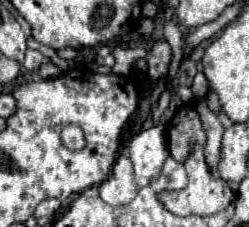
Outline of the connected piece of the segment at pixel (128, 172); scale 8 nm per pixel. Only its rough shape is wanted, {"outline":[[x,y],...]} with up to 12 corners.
{"outline":[[118,156],[100,184],[110,206],[128,204],[138,194],[134,170]]}

